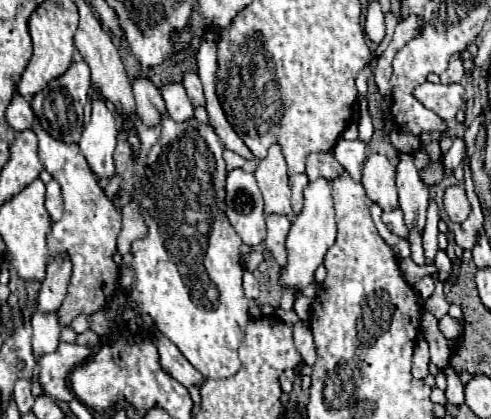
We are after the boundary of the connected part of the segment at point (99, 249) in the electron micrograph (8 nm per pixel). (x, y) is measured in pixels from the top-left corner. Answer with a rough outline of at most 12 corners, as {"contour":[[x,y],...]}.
{"contour":[[42,131],[64,217],[46,241],[72,277],[58,321],[106,309],[118,287],[120,211],[78,145]]}

